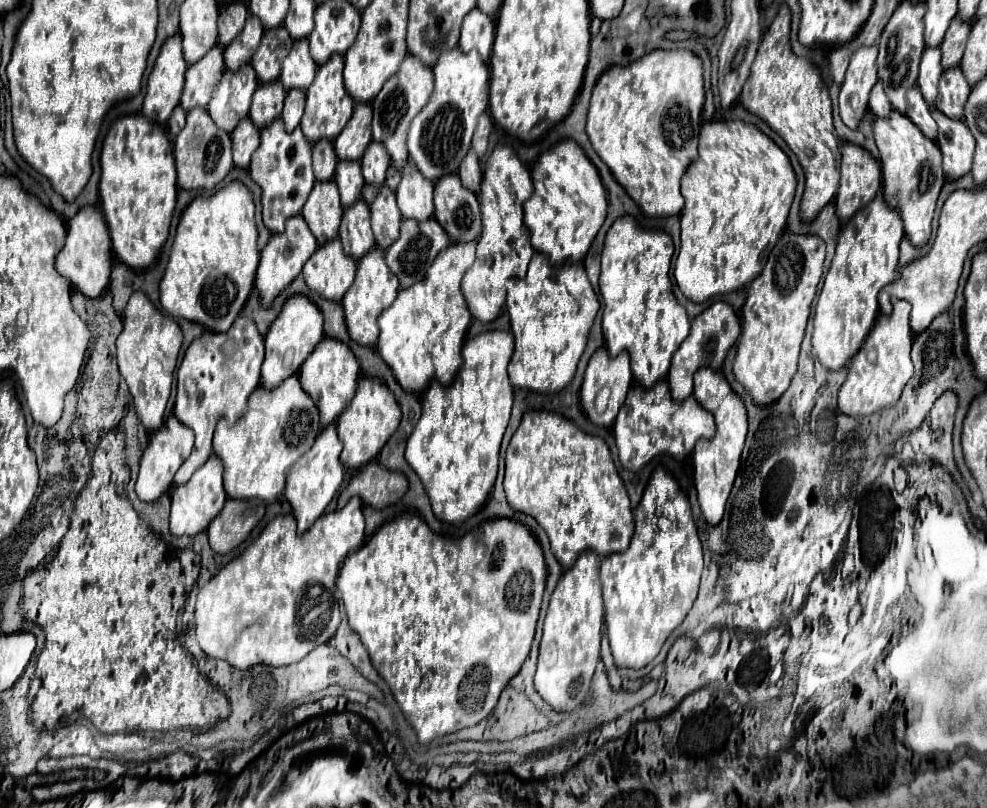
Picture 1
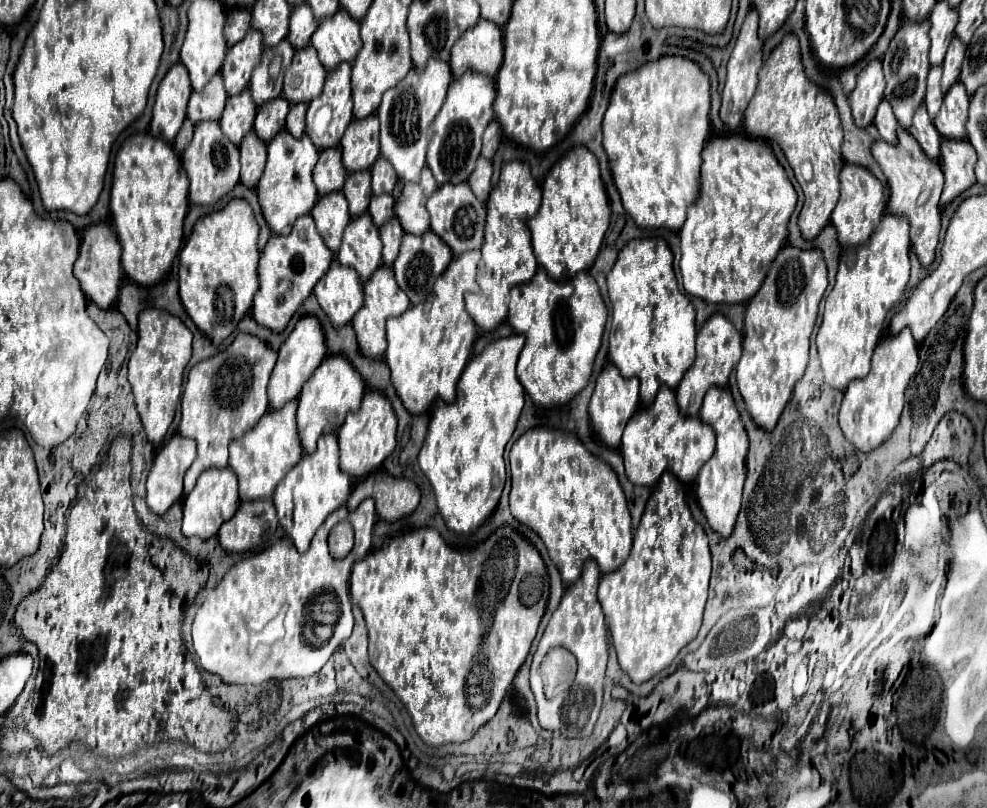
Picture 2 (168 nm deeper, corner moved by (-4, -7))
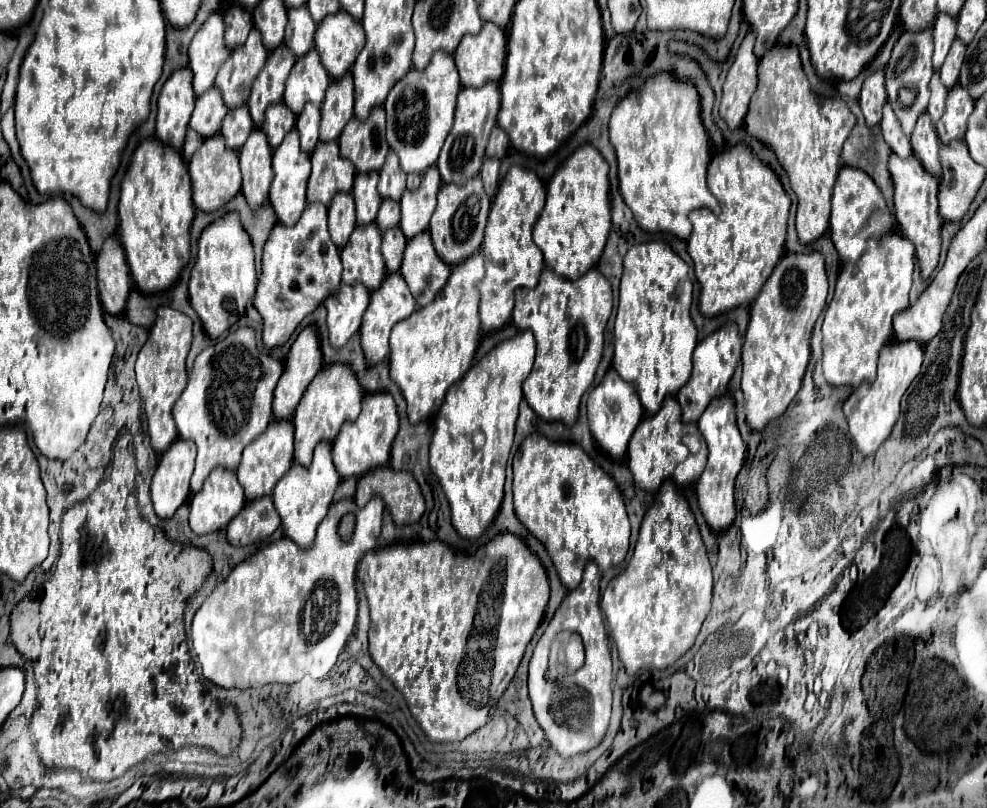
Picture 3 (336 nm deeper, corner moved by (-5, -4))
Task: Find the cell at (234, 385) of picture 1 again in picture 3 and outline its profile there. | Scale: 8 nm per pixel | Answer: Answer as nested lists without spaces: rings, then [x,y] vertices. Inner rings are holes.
[[[239,328],[217,344],[205,348],[189,374],[189,382],[173,406],[173,418],[181,438],[197,444],[197,460],[191,476],[191,492],[201,490],[207,474],[223,466],[235,470],[241,452],[273,420],[273,390],[283,372],[283,364],[257,350],[255,330]]]

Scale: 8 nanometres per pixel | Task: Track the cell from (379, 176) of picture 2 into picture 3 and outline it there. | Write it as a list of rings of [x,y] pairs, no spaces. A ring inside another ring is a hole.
[[[391,150],[387,154],[387,160],[379,172],[381,180],[379,180],[379,194],[383,198],[391,198],[391,200],[399,200],[405,188],[405,172],[399,166],[399,158],[397,154]]]

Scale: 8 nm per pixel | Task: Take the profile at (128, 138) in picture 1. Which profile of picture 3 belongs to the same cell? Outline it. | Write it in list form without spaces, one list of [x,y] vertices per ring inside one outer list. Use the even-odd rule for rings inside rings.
[[[159,138],[143,140],[129,162],[129,168],[121,182],[119,194],[119,234],[121,244],[125,248],[127,264],[135,284],[141,292],[161,292],[175,284],[181,268],[189,262],[189,228],[195,216],[195,208],[191,202],[191,178],[187,174],[187,166],[179,154],[179,150],[159,142]]]

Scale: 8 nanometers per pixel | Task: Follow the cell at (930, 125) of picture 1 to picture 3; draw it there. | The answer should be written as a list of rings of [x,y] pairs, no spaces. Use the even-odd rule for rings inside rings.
[[[923,112],[915,124],[915,130],[911,134],[911,144],[921,160],[921,164],[935,176],[941,176],[941,164],[939,164],[939,138],[935,132],[935,126],[927,112]]]

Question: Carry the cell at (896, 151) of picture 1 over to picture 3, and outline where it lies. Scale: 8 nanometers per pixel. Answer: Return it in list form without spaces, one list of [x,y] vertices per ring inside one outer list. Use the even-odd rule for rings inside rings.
[[[889,154],[889,170],[895,184],[895,218],[897,228],[905,238],[909,238],[915,246],[915,256],[921,264],[923,278],[929,278],[929,274],[937,268],[939,250],[941,250],[941,224],[943,218],[937,210],[937,190],[939,190],[939,178],[927,172],[921,164],[921,160],[911,154],[907,158],[899,158],[897,154]]]

